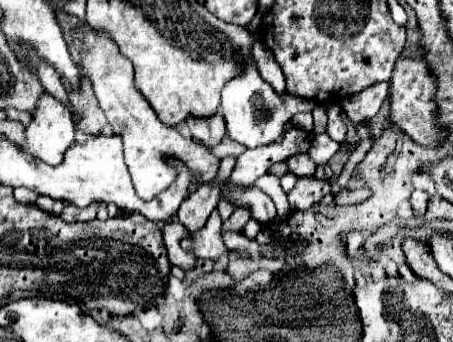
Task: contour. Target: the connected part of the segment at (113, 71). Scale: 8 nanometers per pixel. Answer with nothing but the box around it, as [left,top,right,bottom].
[68,29,220,201]

